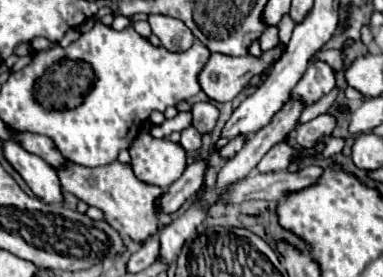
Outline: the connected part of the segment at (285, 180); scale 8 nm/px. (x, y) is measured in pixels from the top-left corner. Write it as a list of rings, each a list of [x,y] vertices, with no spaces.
[[[318,165],[300,167],[296,173],[276,171],[262,175],[254,169],[248,177],[234,183],[230,191],[222,197],[222,201],[232,201],[232,203],[240,203],[244,199],[278,201],[282,199],[282,195],[288,195],[290,191],[302,191],[302,187],[310,187],[310,183],[316,183],[322,171],[324,169]]]

